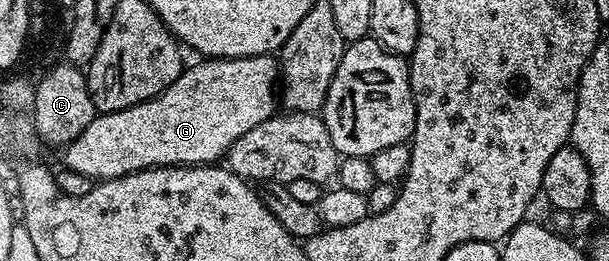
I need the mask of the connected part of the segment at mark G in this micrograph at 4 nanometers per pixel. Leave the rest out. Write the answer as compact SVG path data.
M260 54L259 56L247 56L246 58L210 58L208 60L197 60L194 66L186 65L182 69L181 74L177 77L169 87L163 91L157 98L152 98L146 102L135 104L126 110L119 112L111 112L110 114L98 113L91 124L87 124L87 128L83 131L76 142L69 143L64 147L65 154L64 165L71 170L78 170L83 176L94 180L104 180L107 178L118 178L119 176L127 176L134 174L140 170L147 168L155 168L156 166L208 166L217 164L228 155L231 144L235 140L239 140L239 136L243 136L243 132L251 132L251 128L255 128L255 124L263 124L263 120L272 118L279 106L279 62L273 54Z

